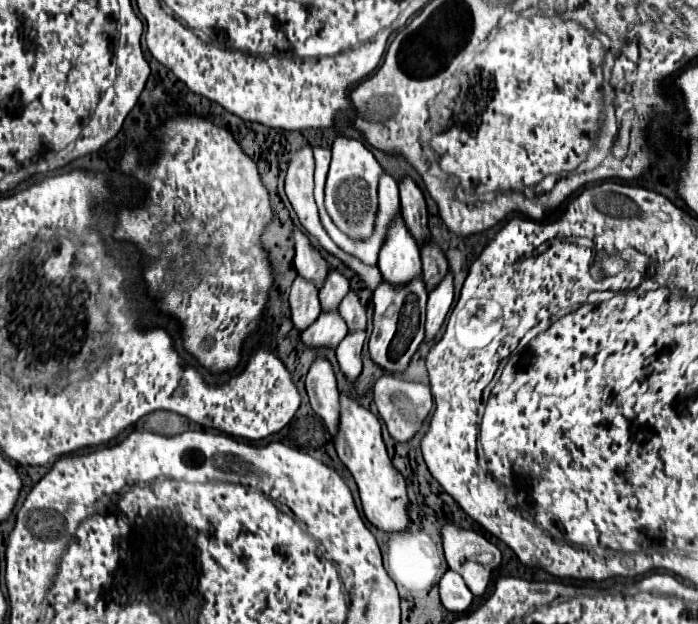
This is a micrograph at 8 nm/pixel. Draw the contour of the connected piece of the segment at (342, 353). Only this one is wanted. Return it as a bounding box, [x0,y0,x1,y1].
[336,330,366,382]

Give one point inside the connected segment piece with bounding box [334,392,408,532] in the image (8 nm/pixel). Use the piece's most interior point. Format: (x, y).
(358, 440)

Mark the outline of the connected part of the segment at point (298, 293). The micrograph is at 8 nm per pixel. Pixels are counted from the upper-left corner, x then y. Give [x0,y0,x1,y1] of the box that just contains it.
[290,276,320,332]

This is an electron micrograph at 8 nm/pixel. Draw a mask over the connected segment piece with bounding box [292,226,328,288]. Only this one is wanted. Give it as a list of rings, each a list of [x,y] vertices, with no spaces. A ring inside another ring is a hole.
[[[298,226],[292,228],[292,236],[294,236],[294,244],[296,244],[294,266],[296,266],[298,274],[304,276],[304,278],[308,278],[308,280],[314,280],[316,286],[320,288],[322,282],[324,282],[324,278],[326,278],[326,272],[328,272],[328,262],[310,244],[308,236]]]

